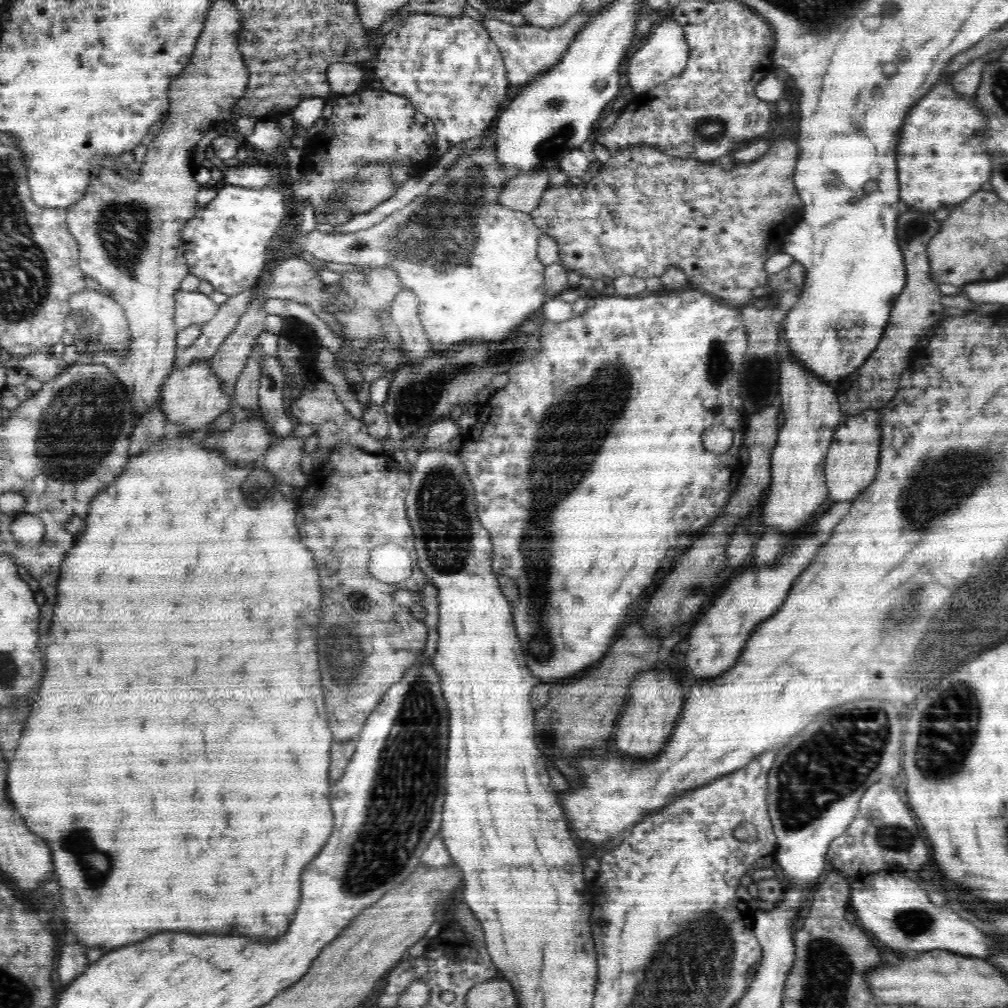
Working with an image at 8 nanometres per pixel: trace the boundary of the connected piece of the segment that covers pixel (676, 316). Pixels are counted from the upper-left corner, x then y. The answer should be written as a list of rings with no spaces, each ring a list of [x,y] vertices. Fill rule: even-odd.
[[[697,290],[666,292],[646,297],[600,295],[590,299],[584,314],[564,322],[546,321],[537,334],[536,356],[528,360],[524,358],[510,369],[507,386],[500,389],[502,392],[496,392],[490,398],[492,412],[478,410],[476,424],[468,428],[470,436],[466,436],[466,442],[462,442],[464,450],[460,450],[458,457],[466,460],[464,464],[468,468],[468,476],[476,490],[478,518],[482,526],[492,534],[492,544],[494,544],[492,570],[497,577],[514,578],[520,588],[520,602],[514,608],[514,626],[522,642],[522,652],[528,658],[526,660],[528,668],[536,678],[548,682],[574,676],[576,672],[582,673],[594,666],[608,652],[614,638],[617,638],[616,632],[626,622],[626,614],[630,612],[626,606],[632,606],[642,596],[642,590],[646,590],[654,582],[654,578],[622,578],[622,576],[656,574],[662,566],[660,560],[666,558],[668,550],[676,546],[680,536],[686,536],[690,532],[692,535],[701,533],[726,506],[745,468],[740,461],[740,446],[743,445],[746,417],[743,417],[744,403],[740,397],[738,374],[740,368],[743,368],[748,339],[741,312],[738,312],[735,306],[726,305],[712,295]],[[720,424],[734,432],[734,440],[726,452],[714,454],[710,450],[704,450],[702,434],[708,426],[720,426]]]

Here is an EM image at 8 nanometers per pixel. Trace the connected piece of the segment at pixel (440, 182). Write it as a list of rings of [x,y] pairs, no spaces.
[[[496,133],[485,137],[476,149],[466,151],[424,194],[379,223],[353,233],[326,233],[314,228],[304,234],[299,230],[296,216],[289,213],[268,250],[286,241],[290,243],[291,252],[300,249],[320,260],[372,269],[393,268],[400,277],[401,288],[411,290],[418,299],[419,319],[431,342],[432,353],[444,353],[456,344],[475,339],[486,342],[506,339],[519,325],[539,314],[548,298],[544,288],[545,266],[537,257],[541,232],[535,220],[528,213],[498,203],[500,190],[510,178],[510,171],[498,161],[494,136]]]

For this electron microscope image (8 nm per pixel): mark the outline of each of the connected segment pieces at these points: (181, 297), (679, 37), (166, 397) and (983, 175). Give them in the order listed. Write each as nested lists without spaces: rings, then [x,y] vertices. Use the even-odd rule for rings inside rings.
[[[180,288],[174,293],[176,328],[182,330],[190,325],[204,326],[218,314],[219,305],[204,293],[186,292]]]
[[[666,15],[657,22],[654,34],[650,36],[646,44],[638,46],[638,50],[628,62],[628,84],[635,95],[647,94],[657,84],[663,83],[668,78],[674,78],[684,73],[690,56],[690,48],[684,35],[684,29]],[[638,92],[638,94],[636,94]]]
[[[209,358],[175,367],[165,380],[161,390],[161,411],[167,422],[179,424],[189,430],[208,426],[215,418],[224,414],[232,406],[232,394],[223,390],[223,384],[210,368]]]
[[[950,84],[932,88],[904,119],[898,142],[899,195],[903,208],[933,213],[938,208],[955,206],[990,180],[992,162],[984,146],[968,146],[970,138],[984,124],[983,112],[972,104],[976,98],[956,95]]]

